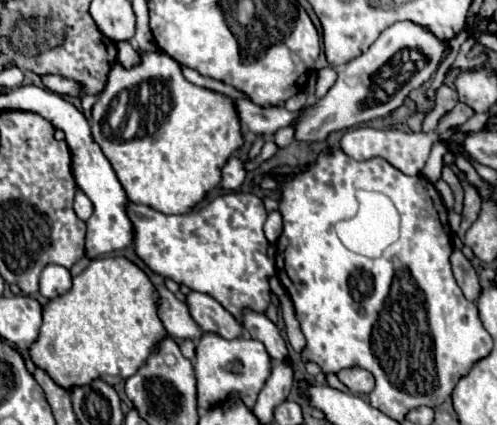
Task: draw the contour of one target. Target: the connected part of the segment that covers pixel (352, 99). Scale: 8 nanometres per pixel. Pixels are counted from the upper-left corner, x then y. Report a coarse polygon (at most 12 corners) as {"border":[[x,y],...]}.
{"border":[[409,20],[381,32],[311,100],[295,138],[387,116],[449,42]]}

